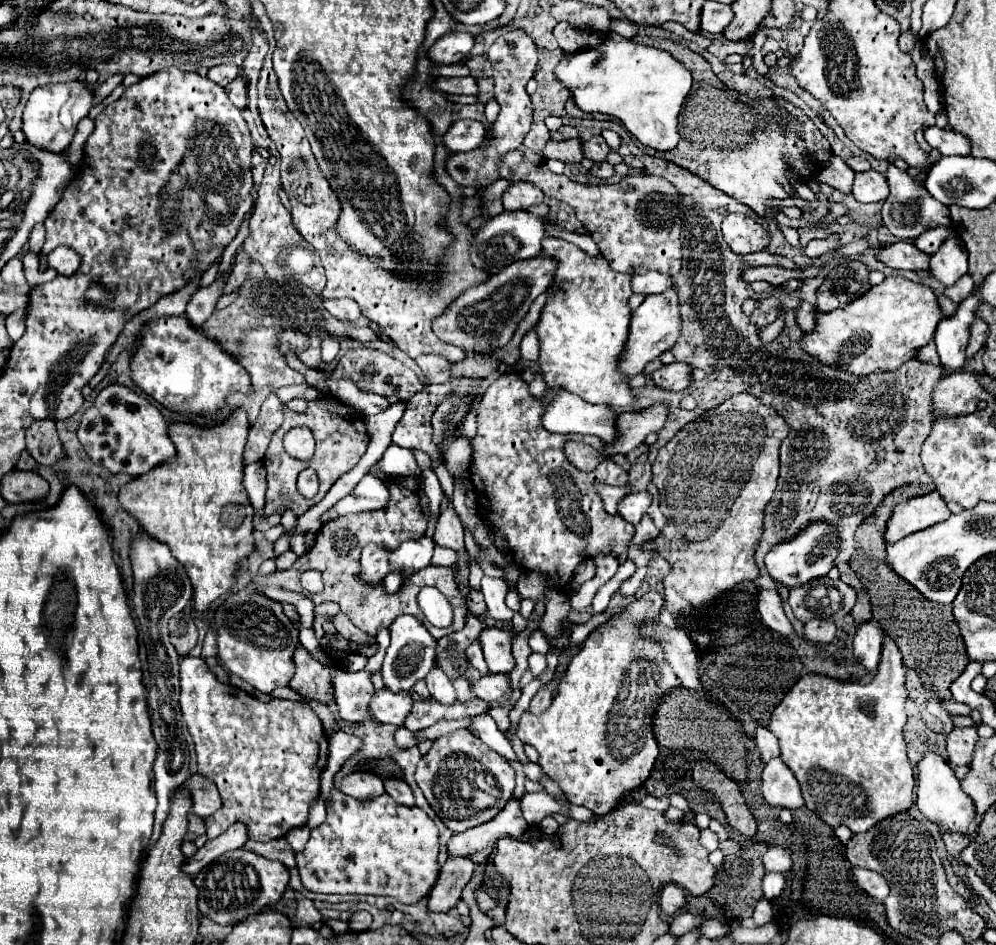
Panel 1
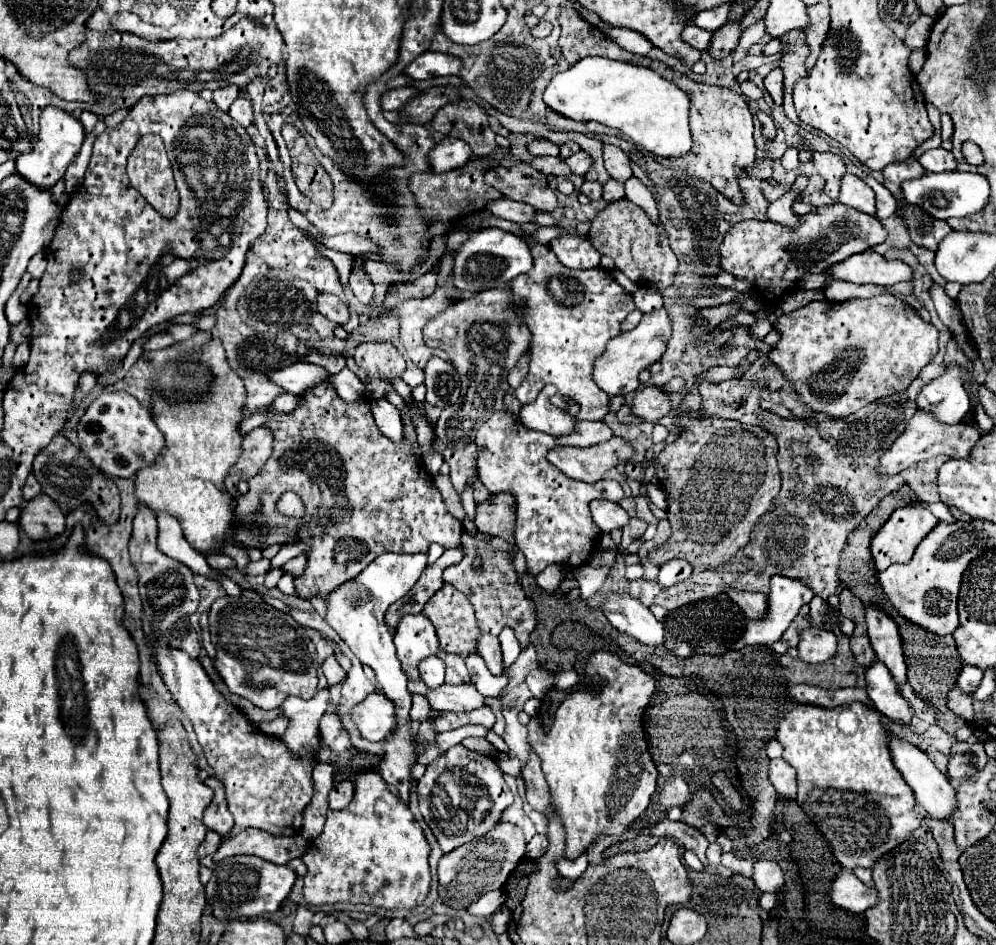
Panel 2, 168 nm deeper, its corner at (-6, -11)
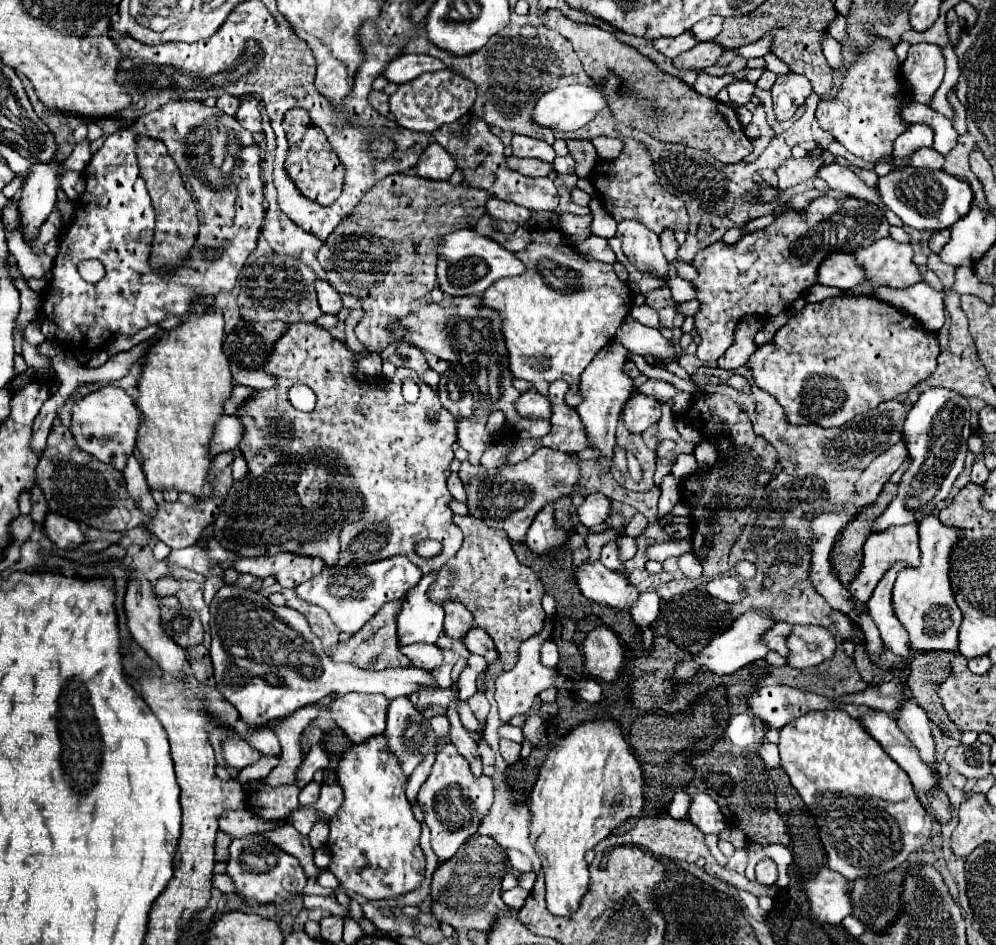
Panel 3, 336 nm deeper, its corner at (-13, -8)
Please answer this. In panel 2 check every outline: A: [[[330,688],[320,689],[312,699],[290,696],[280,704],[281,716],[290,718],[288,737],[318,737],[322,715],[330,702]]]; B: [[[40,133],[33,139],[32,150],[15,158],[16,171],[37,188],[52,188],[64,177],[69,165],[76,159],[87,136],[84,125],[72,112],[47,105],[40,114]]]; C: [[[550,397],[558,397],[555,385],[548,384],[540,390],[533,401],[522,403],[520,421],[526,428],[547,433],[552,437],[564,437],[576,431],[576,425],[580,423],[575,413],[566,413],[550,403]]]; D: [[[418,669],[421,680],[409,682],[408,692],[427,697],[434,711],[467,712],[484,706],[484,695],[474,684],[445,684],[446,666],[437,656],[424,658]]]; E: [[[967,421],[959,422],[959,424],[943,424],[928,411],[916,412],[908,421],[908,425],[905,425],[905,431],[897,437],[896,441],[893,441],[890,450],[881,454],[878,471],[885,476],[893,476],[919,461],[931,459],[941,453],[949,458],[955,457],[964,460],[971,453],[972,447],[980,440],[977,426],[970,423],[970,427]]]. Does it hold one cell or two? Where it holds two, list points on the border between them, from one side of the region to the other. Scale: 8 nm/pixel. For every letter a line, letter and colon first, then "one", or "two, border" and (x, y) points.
A: one
B: one
C: one
D: two, border (420, 680), (430, 688), (437, 688), (441, 684), (445, 684)
E: one

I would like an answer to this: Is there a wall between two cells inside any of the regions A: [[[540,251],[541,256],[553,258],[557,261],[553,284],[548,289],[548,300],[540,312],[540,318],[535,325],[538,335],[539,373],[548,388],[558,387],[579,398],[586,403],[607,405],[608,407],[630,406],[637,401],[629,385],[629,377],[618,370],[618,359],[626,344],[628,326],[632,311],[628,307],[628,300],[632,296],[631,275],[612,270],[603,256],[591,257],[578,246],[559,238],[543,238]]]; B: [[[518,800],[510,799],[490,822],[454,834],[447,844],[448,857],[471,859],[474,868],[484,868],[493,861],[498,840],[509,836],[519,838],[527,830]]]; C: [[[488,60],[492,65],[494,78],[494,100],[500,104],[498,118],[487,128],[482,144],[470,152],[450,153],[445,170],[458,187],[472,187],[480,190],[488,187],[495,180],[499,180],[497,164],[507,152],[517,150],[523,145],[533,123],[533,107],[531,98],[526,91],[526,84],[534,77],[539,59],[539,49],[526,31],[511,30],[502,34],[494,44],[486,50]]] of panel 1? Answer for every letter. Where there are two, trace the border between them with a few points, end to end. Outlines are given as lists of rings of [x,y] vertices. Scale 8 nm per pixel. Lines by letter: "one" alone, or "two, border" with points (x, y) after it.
A: one
B: one
C: one

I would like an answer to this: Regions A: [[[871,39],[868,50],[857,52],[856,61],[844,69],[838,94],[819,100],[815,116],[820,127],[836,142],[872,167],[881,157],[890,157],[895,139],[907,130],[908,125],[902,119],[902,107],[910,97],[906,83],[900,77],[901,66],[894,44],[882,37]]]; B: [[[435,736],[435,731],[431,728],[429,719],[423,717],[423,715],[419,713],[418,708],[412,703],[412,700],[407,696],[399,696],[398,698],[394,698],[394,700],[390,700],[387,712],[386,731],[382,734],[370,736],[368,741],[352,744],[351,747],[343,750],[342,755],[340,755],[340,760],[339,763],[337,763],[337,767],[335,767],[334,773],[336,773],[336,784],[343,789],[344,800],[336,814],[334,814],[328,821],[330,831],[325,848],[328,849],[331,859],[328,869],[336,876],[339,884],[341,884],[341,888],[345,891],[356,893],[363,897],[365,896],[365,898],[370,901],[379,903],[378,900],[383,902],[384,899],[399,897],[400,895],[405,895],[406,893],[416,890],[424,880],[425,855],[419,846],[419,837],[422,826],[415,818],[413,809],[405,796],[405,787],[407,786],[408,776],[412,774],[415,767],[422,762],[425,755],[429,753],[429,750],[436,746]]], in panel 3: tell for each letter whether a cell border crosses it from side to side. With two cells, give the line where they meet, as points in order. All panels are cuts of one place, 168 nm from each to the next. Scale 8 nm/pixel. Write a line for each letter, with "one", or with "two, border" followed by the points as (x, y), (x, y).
A: one
B: two, border (386, 731), (387, 745), (398, 759), (400, 768), (407, 776)

